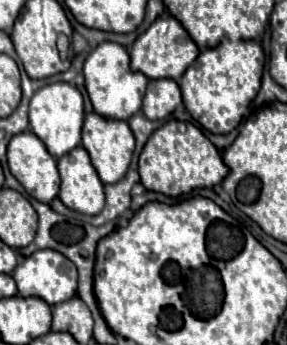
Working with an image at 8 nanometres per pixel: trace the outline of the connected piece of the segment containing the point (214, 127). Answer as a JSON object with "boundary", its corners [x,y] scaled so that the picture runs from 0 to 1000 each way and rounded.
{"boundary":[[[774,107],[746,136],[693,142],[683,177],[627,229],[638,299],[655,328],[732,386],[801,386],[878,330],[871,299],[906,258],[920,148],[892,119]]]}

